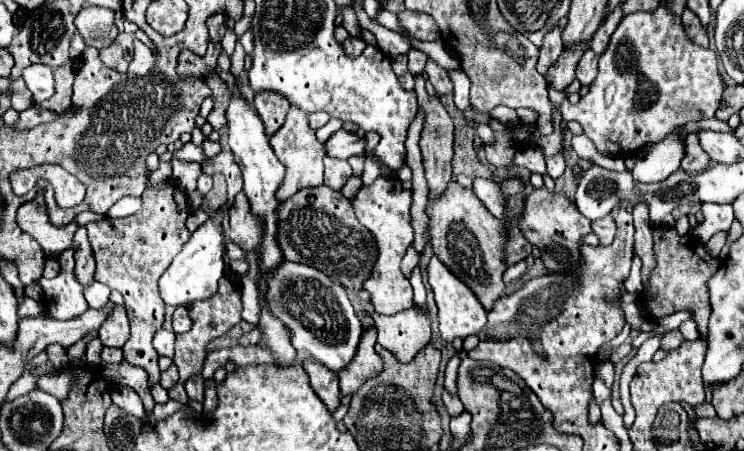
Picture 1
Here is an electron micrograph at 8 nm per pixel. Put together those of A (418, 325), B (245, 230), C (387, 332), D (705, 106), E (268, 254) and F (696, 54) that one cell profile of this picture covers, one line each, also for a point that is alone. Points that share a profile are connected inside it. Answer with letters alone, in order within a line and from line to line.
A C
B
D F
E

